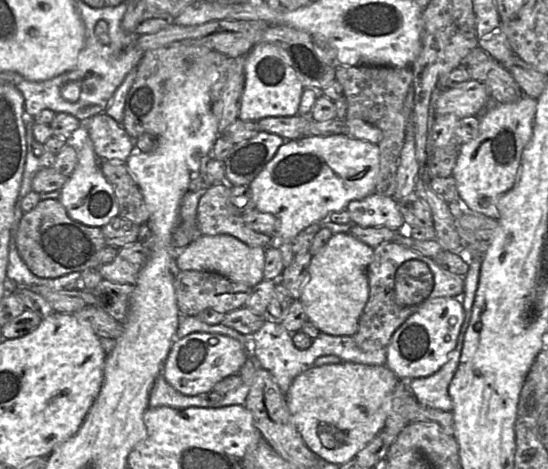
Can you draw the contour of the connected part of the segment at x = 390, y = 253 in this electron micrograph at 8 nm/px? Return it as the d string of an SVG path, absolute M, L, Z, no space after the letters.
M383 242L374 248L368 282L369 298L358 330L352 336L356 345L367 352L386 348L395 331L426 303L436 298L460 296L464 290L464 277L446 271L432 258L397 242Z

